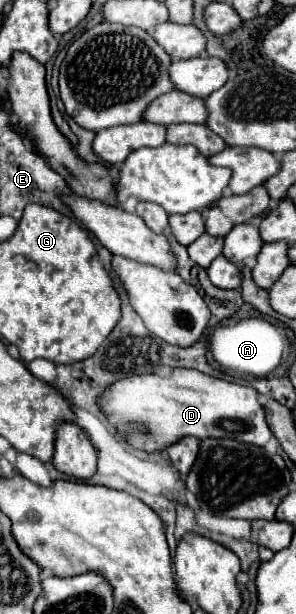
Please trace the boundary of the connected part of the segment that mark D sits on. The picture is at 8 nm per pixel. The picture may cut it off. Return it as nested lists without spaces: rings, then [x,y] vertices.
[[[184,368],[172,370],[168,376],[132,374],[118,380],[100,396],[100,408],[130,446],[146,452],[164,450],[180,436],[234,438],[256,446],[264,446],[272,438],[256,390]]]

